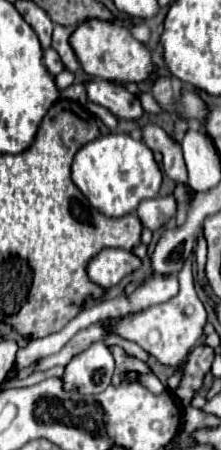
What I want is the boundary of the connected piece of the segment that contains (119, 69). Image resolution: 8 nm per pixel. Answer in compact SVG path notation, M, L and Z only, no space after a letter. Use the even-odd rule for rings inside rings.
M90 18L76 26L76 30L70 34L70 46L82 64L84 72L90 76L98 76L104 80L116 80L116 82L142 82L150 74L154 74L152 54L150 50L132 38L132 34L114 22Z

